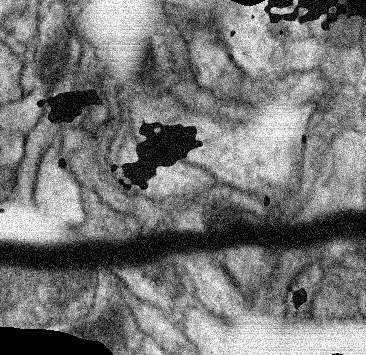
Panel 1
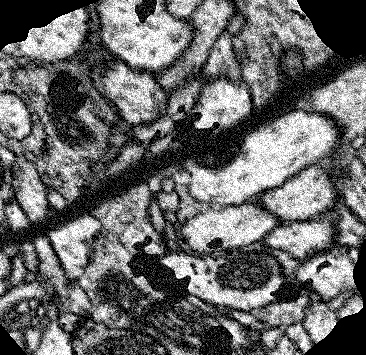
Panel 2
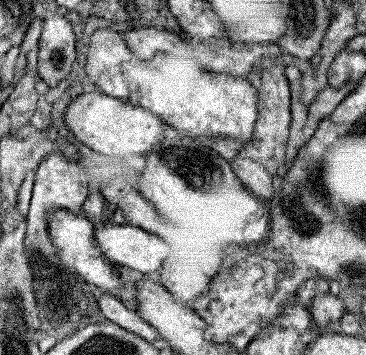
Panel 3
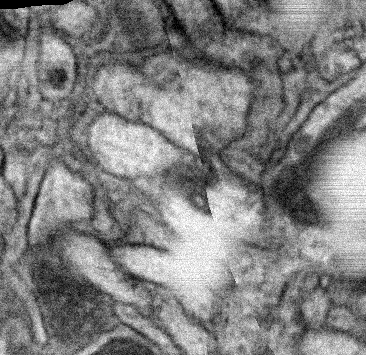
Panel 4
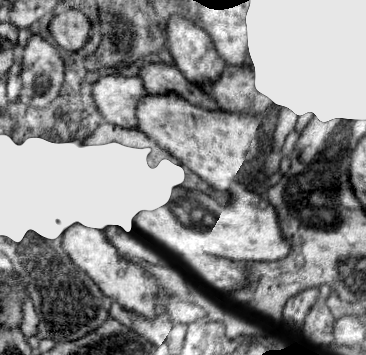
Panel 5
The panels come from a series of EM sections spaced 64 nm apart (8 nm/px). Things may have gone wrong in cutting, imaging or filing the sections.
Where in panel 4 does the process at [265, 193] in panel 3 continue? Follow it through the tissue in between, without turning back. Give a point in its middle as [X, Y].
[250, 157]

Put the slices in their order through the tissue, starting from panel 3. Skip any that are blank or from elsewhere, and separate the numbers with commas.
3, 4, 5, 1, 2

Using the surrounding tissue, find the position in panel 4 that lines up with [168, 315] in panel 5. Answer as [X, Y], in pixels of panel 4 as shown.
[169, 328]

